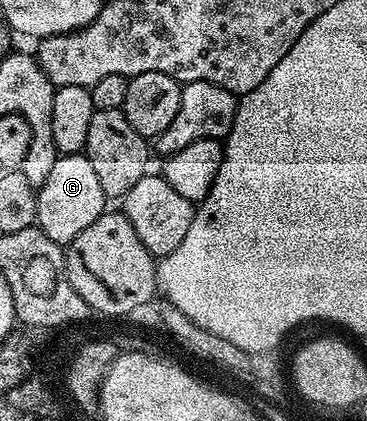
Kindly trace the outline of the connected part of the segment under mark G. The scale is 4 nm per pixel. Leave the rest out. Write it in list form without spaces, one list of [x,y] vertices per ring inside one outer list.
[[[87,154],[57,155],[50,174],[39,181],[36,201],[36,224],[46,234],[46,238],[61,246],[71,244],[78,234],[82,234],[82,230],[86,230],[86,226],[98,222],[98,218],[106,211],[106,197],[102,185],[98,183],[94,162],[90,162]]]

